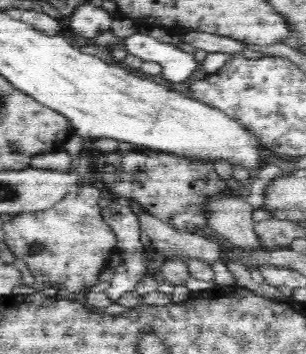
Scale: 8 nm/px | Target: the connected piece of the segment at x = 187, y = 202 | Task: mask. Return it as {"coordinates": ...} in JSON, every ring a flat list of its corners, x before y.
{"coordinates":[[119,141,119,150,115,154,101,156,95,164,97,174,110,192,136,200,138,208,191,234,207,228,203,204,211,196,223,194,227,187,213,168,213,163,206,159,179,158,178,155,155,152,144,146,136,147,130,142]]}

